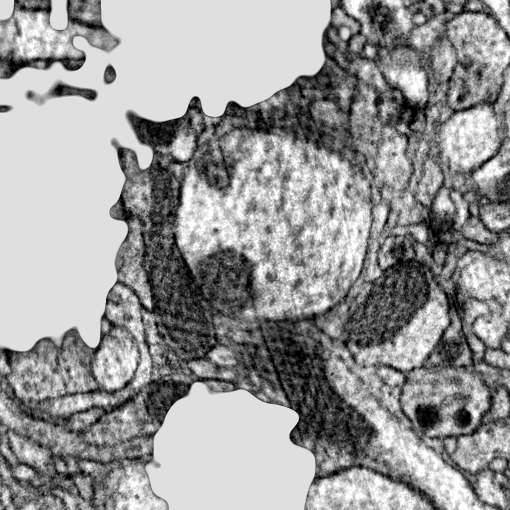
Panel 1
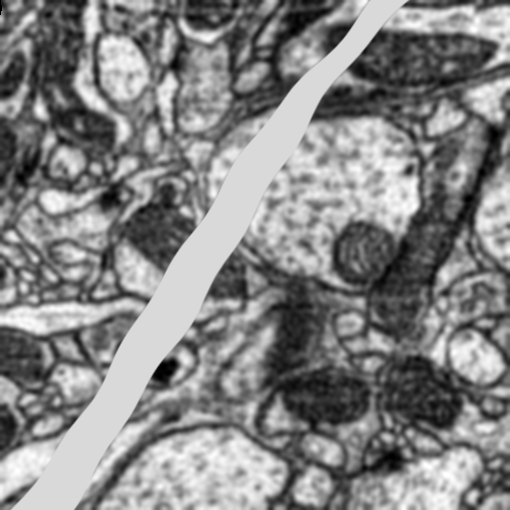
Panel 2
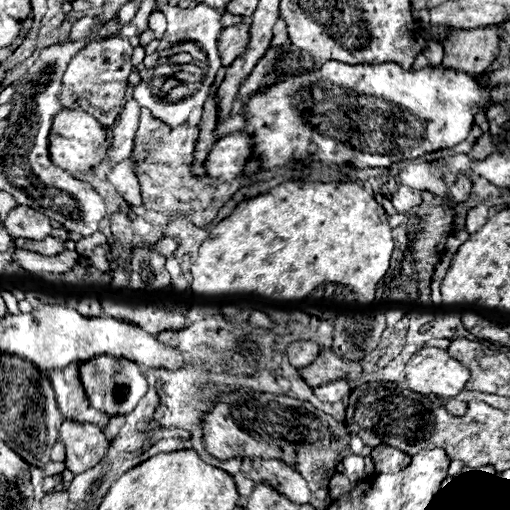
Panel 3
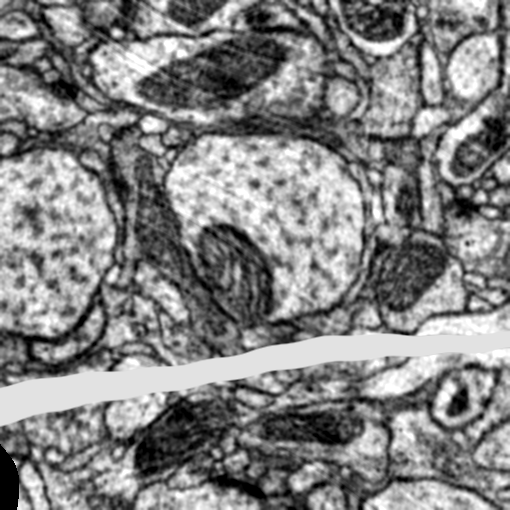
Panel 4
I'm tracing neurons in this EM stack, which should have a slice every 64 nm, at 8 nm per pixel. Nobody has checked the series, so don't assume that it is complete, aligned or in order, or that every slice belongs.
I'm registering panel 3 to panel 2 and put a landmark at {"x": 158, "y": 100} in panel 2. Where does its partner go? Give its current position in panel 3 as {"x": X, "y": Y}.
{"x": 122, "y": 176}

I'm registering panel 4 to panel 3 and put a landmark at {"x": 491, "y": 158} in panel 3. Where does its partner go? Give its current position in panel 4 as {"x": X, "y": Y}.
{"x": 76, "y": 106}

